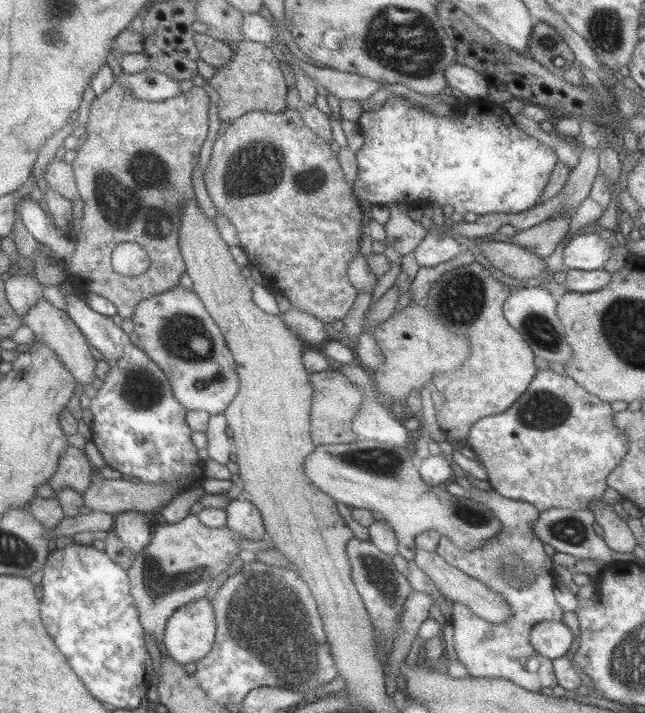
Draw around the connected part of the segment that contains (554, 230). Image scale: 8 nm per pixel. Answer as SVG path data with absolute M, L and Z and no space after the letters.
M570 216L548 218L536 226L517 232L512 242L547 259L560 242L566 241L571 236L570 222Z

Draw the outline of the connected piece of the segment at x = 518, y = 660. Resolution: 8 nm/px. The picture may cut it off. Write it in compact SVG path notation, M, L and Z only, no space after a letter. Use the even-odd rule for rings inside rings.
M456 482L445 484L444 488L458 498L470 498L490 507L498 515L501 529L482 548L476 548L472 552L458 549L458 546L454 546L442 535L435 554L501 594L513 612L506 623L484 621L470 610L468 614L451 614L451 618L454 618L454 642L459 661L472 677L506 679L529 692L540 693L544 688L554 689L559 685L553 660L542 656L531 645L531 630L535 624L542 621L562 621L564 613L554 598L554 588L558 582L552 568L553 558L546 555L542 539L538 539L531 527L540 510L529 502L499 496L494 490L466 491ZM488 634L491 634L491 639L487 639Z

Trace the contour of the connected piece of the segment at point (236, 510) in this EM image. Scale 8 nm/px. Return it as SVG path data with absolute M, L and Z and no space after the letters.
M248 498L233 499L223 508L227 514L227 526L242 533L245 540L266 539L263 516L258 507Z

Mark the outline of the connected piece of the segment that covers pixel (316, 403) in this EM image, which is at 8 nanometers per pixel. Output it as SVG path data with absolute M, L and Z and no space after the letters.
M326 369L319 373L309 373L313 388L311 405L310 435L314 445L348 444L358 441L358 436L350 428L364 403L365 392L353 388L348 378L340 370Z

